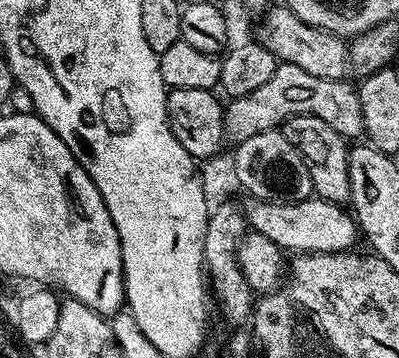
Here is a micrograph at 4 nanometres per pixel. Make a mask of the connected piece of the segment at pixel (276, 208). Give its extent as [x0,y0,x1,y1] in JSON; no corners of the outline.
[246,196,358,254]

